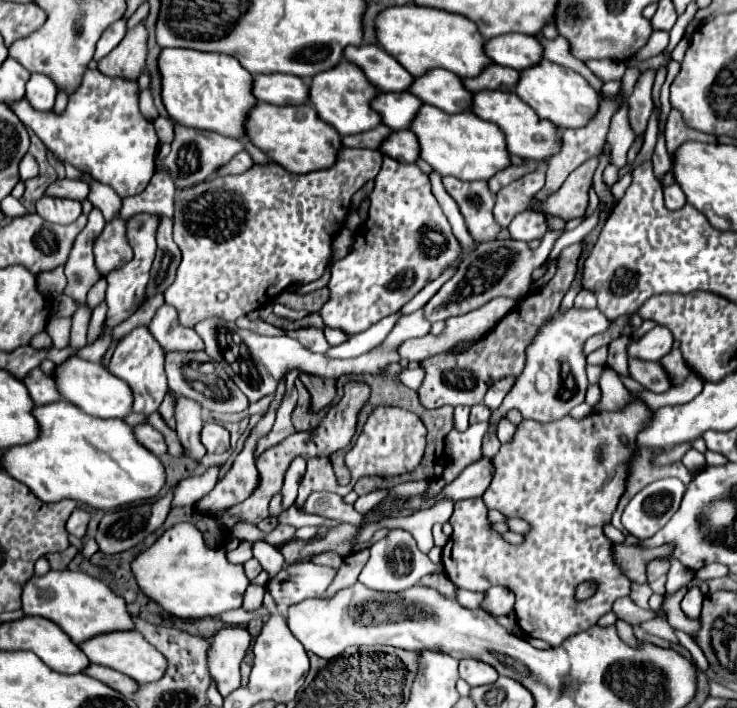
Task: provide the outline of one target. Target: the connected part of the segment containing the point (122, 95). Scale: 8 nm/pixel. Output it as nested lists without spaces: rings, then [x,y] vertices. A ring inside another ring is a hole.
[[[86,70],[82,84],[70,94],[68,106],[62,114],[38,112],[30,108],[26,96],[14,104],[14,112],[26,128],[30,128],[56,160],[72,164],[94,180],[108,184],[120,198],[140,194],[152,174],[156,160],[156,132],[138,108],[138,82],[102,76],[98,70]]]

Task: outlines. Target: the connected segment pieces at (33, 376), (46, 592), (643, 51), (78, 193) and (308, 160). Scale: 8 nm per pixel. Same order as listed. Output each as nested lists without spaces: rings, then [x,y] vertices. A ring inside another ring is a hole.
[[[34,368],[26,378],[24,384],[32,396],[32,400],[42,406],[50,402],[58,402],[62,396],[58,396],[58,388],[50,376],[46,376],[40,368]]]
[[[54,572],[46,576],[34,576],[22,594],[22,610],[30,616],[42,616],[56,622],[76,644],[90,640],[108,632],[128,632],[136,630],[132,616],[128,614],[122,596],[116,596],[104,582],[84,574],[84,572]]]
[[[656,30],[656,32],[652,32],[652,36],[650,36],[650,40],[648,40],[648,44],[644,46],[644,48],[640,48],[638,52],[636,52],[636,60],[638,62],[644,62],[644,60],[650,60],[650,58],[654,58],[654,56],[658,56],[664,48],[666,48],[666,44],[668,44],[668,32],[662,32],[662,30]]]
[[[56,180],[52,182],[46,192],[48,196],[56,196],[56,198],[72,198],[72,200],[84,200],[88,196],[88,184],[82,180]]]
[[[260,102],[250,112],[250,120],[246,122],[246,138],[262,148],[270,160],[276,160],[280,166],[290,168],[294,174],[330,168],[330,164],[334,164],[338,158],[338,148],[344,148],[342,136],[330,124],[320,120],[310,104],[274,106]]]

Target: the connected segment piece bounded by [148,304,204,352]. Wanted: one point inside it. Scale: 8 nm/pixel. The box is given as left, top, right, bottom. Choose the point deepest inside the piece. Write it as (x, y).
(171, 335)

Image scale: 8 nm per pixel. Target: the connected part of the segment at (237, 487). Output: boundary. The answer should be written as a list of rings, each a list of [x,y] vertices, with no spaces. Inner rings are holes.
[[[280,382],[280,388],[278,388],[278,392],[276,392],[276,398],[274,398],[270,410],[268,410],[266,416],[261,418],[258,424],[252,428],[252,432],[250,432],[250,436],[246,438],[244,448],[242,448],[242,452],[236,456],[232,468],[226,472],[226,476],[222,476],[222,478],[216,482],[216,486],[214,486],[206,496],[202,496],[202,498],[194,504],[196,510],[206,512],[206,514],[216,514],[218,510],[228,510],[228,508],[232,508],[234,504],[240,504],[244,498],[248,498],[250,492],[256,488],[256,484],[258,484],[258,470],[256,470],[256,466],[254,466],[254,450],[256,450],[258,440],[260,440],[262,436],[266,436],[266,434],[272,430],[272,424],[274,424],[274,410],[278,408],[278,404],[280,404],[284,392],[286,392],[286,386],[284,386],[284,382]]]

